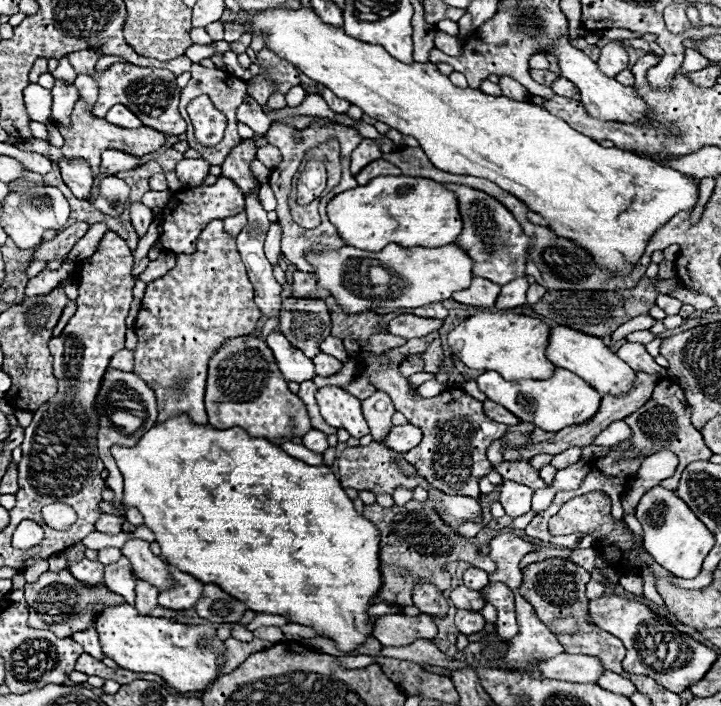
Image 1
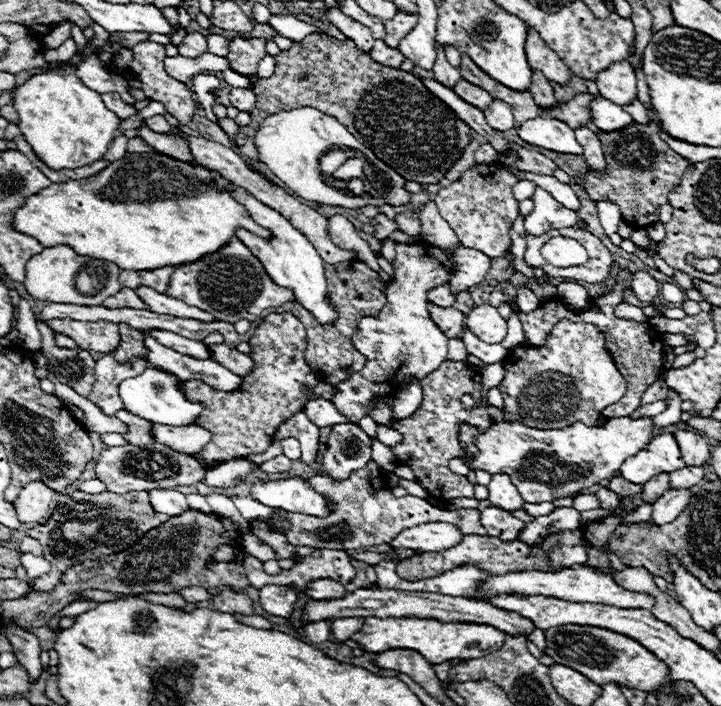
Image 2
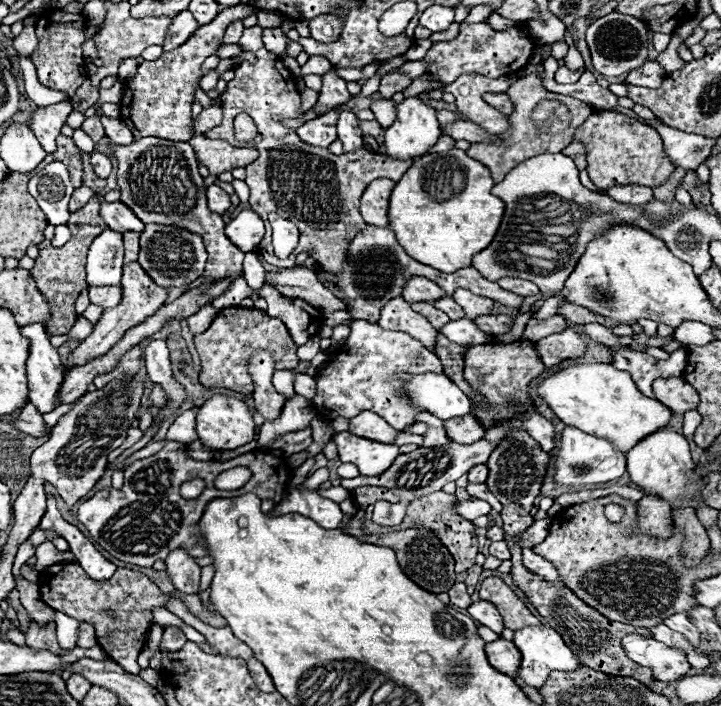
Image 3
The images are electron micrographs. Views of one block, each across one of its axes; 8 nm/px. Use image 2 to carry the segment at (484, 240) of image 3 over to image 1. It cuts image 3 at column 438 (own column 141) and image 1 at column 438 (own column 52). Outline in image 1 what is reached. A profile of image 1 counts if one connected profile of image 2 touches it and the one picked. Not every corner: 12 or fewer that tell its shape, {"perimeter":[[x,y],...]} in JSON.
{"perimeter":[[378,176],[328,218],[346,244],[436,248],[462,232],[434,180]]}

